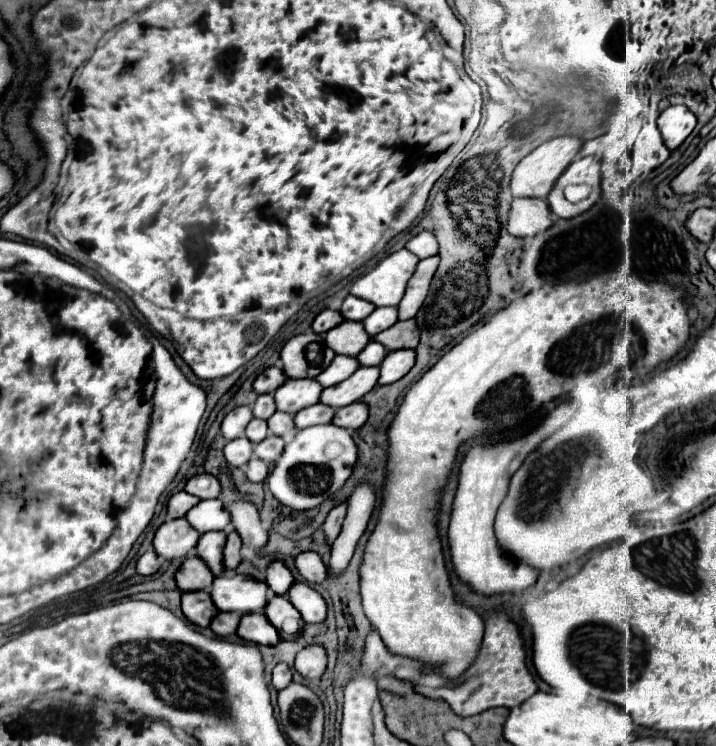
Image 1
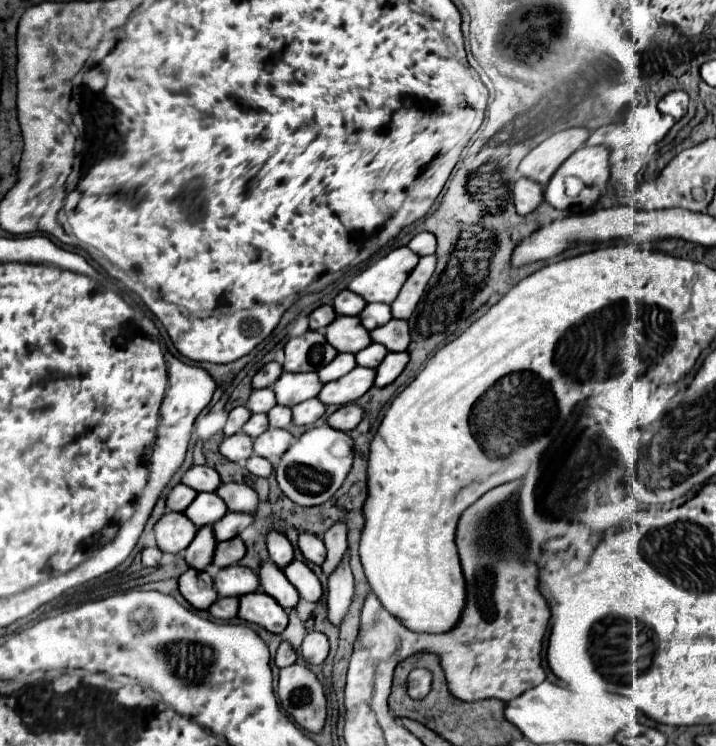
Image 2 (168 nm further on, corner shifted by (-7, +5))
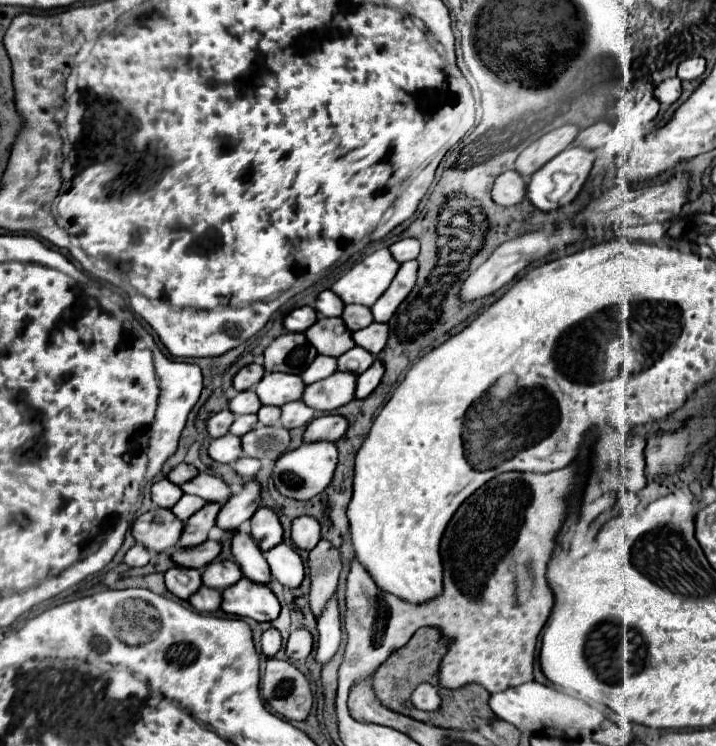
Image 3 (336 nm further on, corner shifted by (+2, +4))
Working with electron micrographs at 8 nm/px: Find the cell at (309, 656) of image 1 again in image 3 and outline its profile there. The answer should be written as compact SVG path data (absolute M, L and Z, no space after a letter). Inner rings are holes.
M304 628L300 630L294 630L288 638L288 644L286 644L286 654L292 658L292 660L304 660L310 652L312 652L312 646L314 646L314 640L312 640L312 634Z

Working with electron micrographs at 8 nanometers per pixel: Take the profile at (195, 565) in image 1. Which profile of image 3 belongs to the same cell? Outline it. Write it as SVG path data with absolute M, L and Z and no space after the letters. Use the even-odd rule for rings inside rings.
M206 504L192 518L188 518L184 524L184 532L182 532L178 546L180 548L194 548L194 546L202 544L208 538L210 528L214 526L218 510L220 510L220 504Z

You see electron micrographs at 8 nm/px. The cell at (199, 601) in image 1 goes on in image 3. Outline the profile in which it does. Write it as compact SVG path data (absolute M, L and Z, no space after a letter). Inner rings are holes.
M180 566L170 568L164 574L164 578L166 578L166 588L180 600L188 600L202 586L200 570L194 568L180 568Z

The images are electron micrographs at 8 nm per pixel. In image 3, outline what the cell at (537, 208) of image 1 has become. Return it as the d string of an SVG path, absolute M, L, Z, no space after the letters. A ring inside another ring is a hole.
M508 170L496 178L492 188L492 200L496 204L514 206L520 204L524 196L526 196L526 180L518 172Z

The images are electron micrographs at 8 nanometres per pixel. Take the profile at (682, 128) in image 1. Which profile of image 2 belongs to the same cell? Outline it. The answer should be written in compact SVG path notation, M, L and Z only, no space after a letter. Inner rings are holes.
M669 91L661 101L659 101L659 111L671 115L673 119L681 119L687 111L689 97L685 91Z

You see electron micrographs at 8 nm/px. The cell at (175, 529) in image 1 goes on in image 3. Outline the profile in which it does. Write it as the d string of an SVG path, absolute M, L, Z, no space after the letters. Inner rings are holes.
M166 508L150 510L136 518L132 526L132 534L136 542L142 542L148 550L164 552L174 548L182 536L182 522Z

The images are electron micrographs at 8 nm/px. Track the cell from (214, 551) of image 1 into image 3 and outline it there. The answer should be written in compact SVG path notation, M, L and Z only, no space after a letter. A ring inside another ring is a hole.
M250 480L244 484L244 490L236 496L232 496L218 512L216 526L224 532L238 530L238 526L252 518L252 514L260 506L260 486L256 480Z

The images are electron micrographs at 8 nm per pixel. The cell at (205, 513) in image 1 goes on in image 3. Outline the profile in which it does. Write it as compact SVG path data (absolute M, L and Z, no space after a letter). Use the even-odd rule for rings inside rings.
M184 494L172 508L172 512L184 522L188 520L194 512L198 512L198 508L204 508L206 506L206 500L202 500L200 496L190 496L190 494Z

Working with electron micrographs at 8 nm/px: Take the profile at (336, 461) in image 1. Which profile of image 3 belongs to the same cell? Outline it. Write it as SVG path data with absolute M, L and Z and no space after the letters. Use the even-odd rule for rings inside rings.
M304 442L296 450L290 450L276 460L272 480L282 496L306 502L326 490L326 486L332 482L336 464L338 464L338 450L334 442Z

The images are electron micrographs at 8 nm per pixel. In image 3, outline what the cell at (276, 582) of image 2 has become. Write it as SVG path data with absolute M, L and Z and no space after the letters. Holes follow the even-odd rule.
M244 532L234 534L232 554L248 580L252 580L256 584L270 584L272 582L266 558L250 534L244 534Z

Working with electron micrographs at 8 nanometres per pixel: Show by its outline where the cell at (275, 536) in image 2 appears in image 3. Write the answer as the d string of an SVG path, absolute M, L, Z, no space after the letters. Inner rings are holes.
M258 508L250 522L252 538L258 542L262 552L268 552L270 548L282 542L282 526L278 522L278 516L270 508Z

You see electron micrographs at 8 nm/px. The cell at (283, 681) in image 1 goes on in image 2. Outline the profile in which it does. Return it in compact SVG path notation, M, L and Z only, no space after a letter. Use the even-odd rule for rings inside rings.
M283 641L279 645L277 655L275 655L275 663L277 663L277 667L287 667L287 665L295 663L295 649L287 641Z

